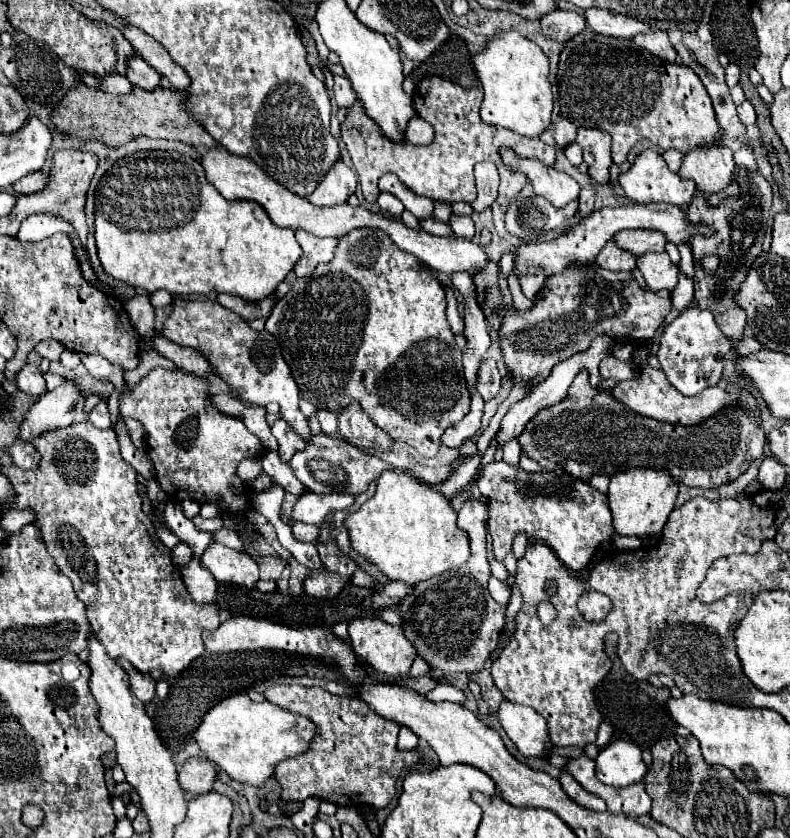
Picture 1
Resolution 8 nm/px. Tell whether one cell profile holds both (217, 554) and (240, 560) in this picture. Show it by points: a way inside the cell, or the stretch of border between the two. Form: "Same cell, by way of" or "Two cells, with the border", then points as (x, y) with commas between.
Same cell, by way of (229, 553)

